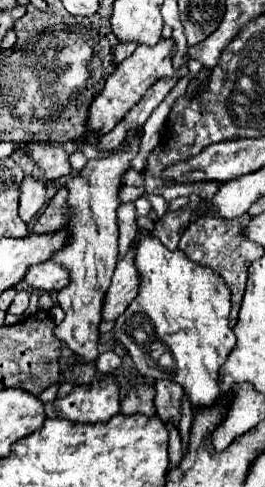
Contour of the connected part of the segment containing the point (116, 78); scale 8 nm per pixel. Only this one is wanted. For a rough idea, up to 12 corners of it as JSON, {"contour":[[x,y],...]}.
{"contour":[[173,40],[137,46],[89,108],[87,128],[111,132],[171,66]]}

